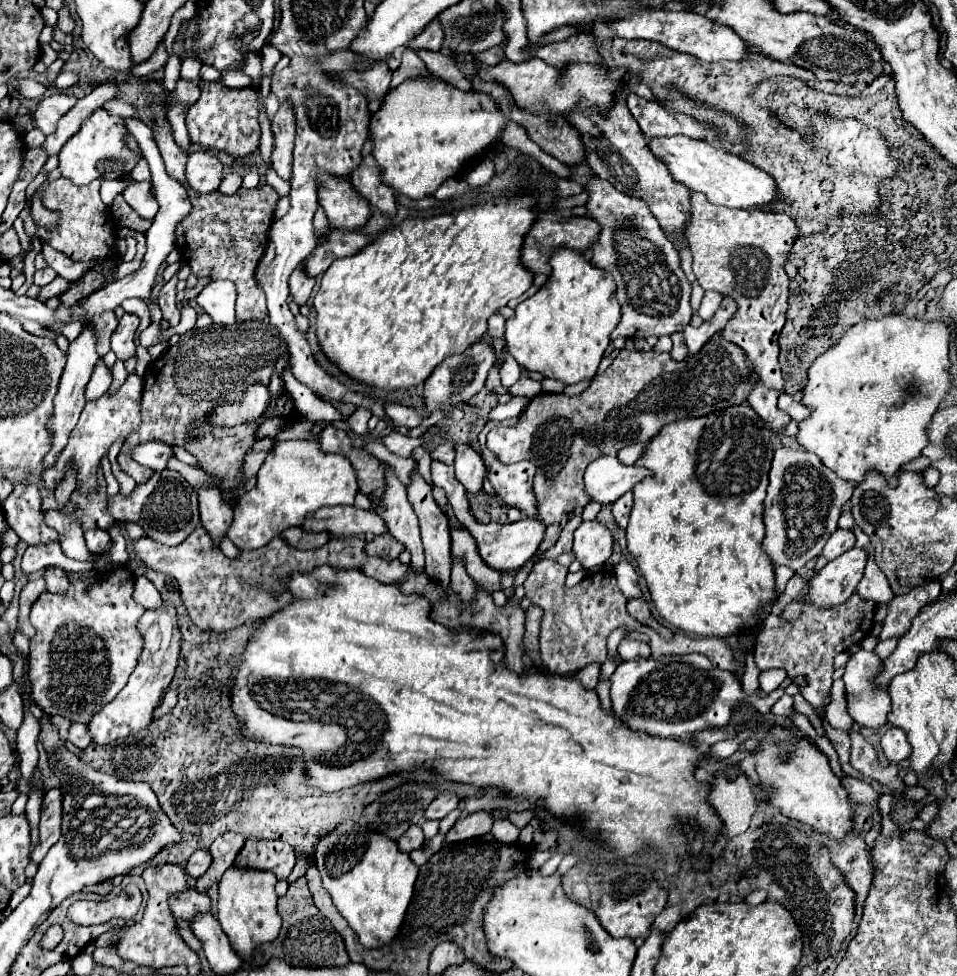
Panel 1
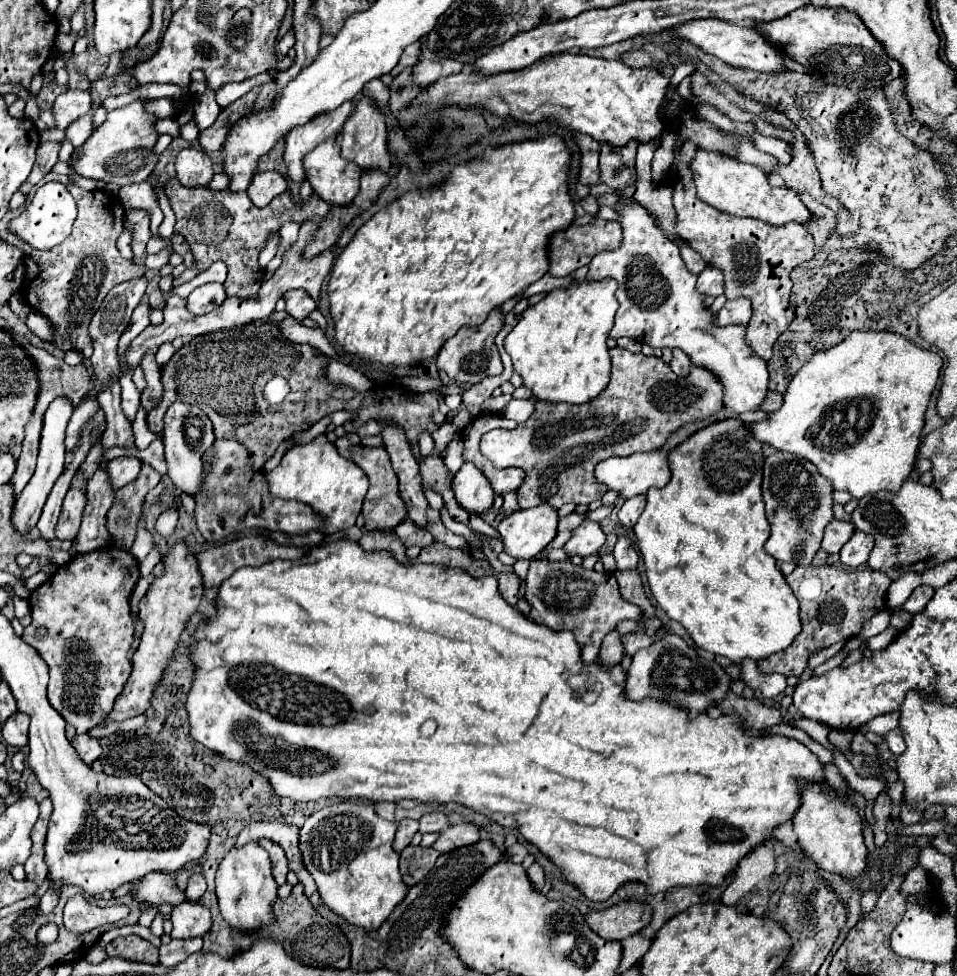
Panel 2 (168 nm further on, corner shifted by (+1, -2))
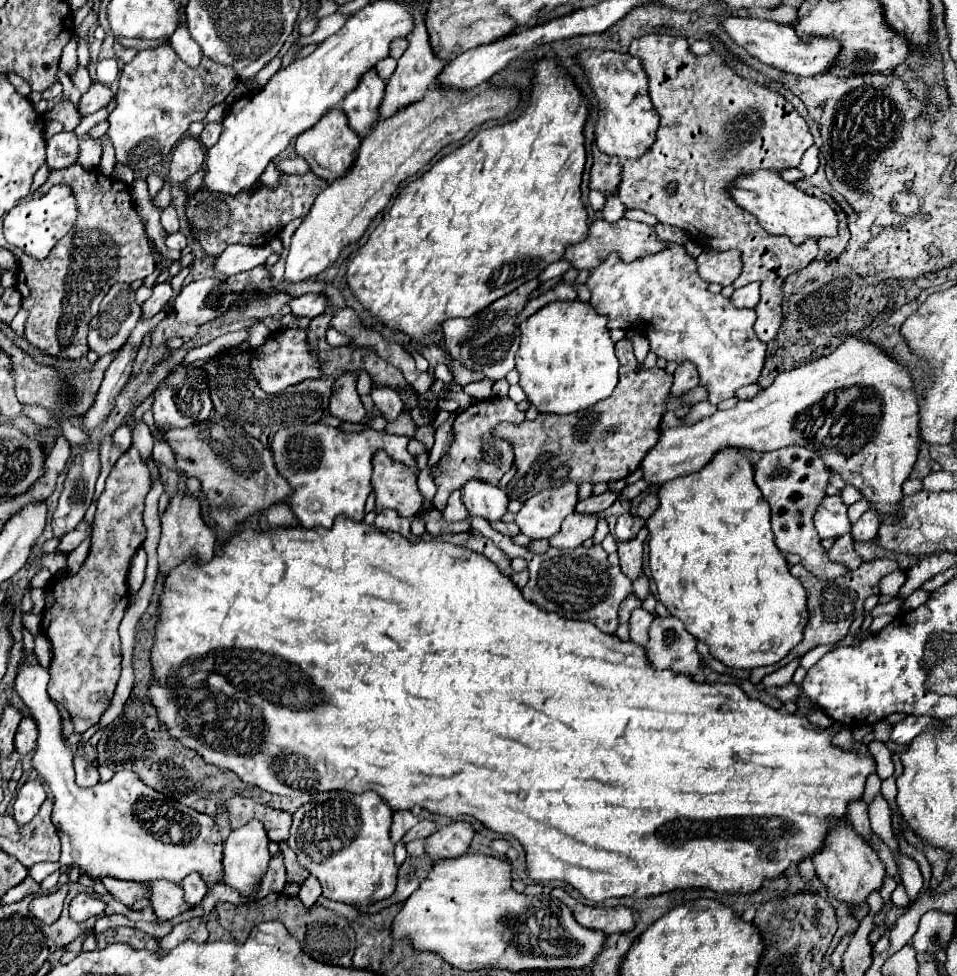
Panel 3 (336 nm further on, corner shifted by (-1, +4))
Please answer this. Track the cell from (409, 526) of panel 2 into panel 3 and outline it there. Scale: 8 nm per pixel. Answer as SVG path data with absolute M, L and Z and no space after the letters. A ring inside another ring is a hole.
M431 510L423 516L425 520L425 526L427 526L427 532L433 534L433 536L439 536L439 534L449 534L449 532L469 532L471 530L471 520L461 520L461 522L447 522L443 518L443 514L439 510Z

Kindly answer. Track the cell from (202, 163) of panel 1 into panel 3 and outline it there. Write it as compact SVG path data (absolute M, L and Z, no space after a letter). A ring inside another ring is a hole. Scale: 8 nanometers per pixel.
M191 136L183 138L173 152L167 184L173 184L173 182L183 184L191 174L201 170L203 162L205 162L205 150L201 142Z

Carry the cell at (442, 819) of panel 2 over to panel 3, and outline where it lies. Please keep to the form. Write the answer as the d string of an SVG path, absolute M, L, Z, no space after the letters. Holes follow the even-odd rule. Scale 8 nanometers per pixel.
M421 820L415 828L411 828L409 832L407 832L407 836L401 840L401 842L411 842L411 840L417 840L417 838L427 838L427 836L431 836L433 832L437 830L437 826L431 822L431 820Z

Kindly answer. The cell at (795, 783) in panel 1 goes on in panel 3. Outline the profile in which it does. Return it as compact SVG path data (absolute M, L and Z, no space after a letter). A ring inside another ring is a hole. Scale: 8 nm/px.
M845 820L833 822L825 848L821 852L817 852L811 860L815 864L815 872L817 872L819 880L827 888L827 894L831 898L845 902L851 910L861 908L865 904L867 896L871 892L879 890L885 880L885 868L883 868L883 862L879 860L877 852L861 836L857 836L853 826Z

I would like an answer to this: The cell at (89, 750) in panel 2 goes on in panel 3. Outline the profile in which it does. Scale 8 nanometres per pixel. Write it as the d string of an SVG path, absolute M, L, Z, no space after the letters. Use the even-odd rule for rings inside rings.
M79 752L75 760L75 780L81 788L91 788L99 782L99 772L91 766L91 760L85 760L85 756Z

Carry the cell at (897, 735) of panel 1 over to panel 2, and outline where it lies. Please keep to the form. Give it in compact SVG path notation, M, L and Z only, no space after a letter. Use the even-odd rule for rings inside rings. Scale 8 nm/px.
M899 728L891 730L891 732L885 736L885 742L887 742L889 750L891 750L895 756L903 754L903 750L905 750L905 740L903 740L903 734L901 734Z

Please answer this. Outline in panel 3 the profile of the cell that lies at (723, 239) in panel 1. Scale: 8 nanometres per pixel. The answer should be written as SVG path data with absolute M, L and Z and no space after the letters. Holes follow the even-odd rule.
M649 34L643 38L635 38L629 44L629 54L637 56L643 64L643 70L649 78L649 96L661 118L657 142L645 152L639 160L627 160L623 164L623 180L619 186L619 198L627 208L637 208L649 212L659 218L663 224L677 226L685 230L691 238L707 238L705 244L715 250L741 250L743 254L743 270L741 276L733 282L733 288L745 286L749 282L761 282L761 300L755 306L757 320L755 332L761 342L771 342L781 326L781 286L783 280L805 268L817 256L817 240L807 240L801 246L791 244L787 236L773 236L765 232L755 216L743 208L739 208L729 194L729 186L735 176L755 172L755 170L785 170L799 166L803 152L813 144L813 136L805 118L785 100L783 94L761 86L753 80L745 80L737 76L729 66L725 66L723 58L717 52L709 52L705 56L695 56L689 50L689 42L685 36L661 36ZM669 182L677 182L677 192L667 194L665 186Z

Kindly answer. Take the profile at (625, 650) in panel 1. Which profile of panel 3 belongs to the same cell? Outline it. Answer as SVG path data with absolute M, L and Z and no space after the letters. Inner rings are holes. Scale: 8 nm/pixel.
M635 608L635 610L631 612L629 622L631 622L631 640L633 640L633 642L637 642L637 644L641 644L641 646L647 644L647 640L649 640L647 630L649 630L651 620L653 620L653 614L649 614L649 612L643 610L643 608Z

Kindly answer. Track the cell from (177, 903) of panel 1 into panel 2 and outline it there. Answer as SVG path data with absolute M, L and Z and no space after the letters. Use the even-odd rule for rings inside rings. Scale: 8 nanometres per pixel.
M151 872L143 878L139 886L131 890L139 902L151 902L155 906L177 906L181 902L187 902L185 892L177 888L175 880L165 872Z

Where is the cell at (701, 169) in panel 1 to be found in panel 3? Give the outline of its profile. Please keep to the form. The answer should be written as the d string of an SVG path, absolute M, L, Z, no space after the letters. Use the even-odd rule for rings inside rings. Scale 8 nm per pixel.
M757 170L753 174L739 176L731 186L731 194L741 208L751 212L759 224L767 228L767 232L789 236L793 244L803 244L809 238L819 240L823 236L837 236L837 214L833 208L825 200L813 198L801 192L795 184L785 182L779 172Z

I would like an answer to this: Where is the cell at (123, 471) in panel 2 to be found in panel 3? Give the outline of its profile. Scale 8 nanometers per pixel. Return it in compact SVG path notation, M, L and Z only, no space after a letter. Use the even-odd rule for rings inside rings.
M131 446L113 466L105 490L97 502L95 512L95 524L93 524L93 540L91 540L91 552L81 566L81 570L75 576L57 574L51 578L51 582L45 586L47 604L43 610L43 634L53 644L53 660L51 660L51 680L49 680L49 696L63 704L67 712L71 714L71 722L75 728L75 734L87 732L93 724L99 722L101 714L109 706L115 686L119 682L121 674L121 640L119 640L119 624L123 620L123 614L129 606L129 590L127 590L127 572L129 562L137 548L141 548L145 540L145 526L143 526L143 506L145 496L151 488L149 482L149 468L143 464L139 452Z

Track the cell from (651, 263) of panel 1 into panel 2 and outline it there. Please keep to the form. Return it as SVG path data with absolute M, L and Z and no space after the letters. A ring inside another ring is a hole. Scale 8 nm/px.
M619 198L619 204L615 204L613 208L619 214L617 222L621 224L621 230L623 230L621 246L617 250L605 250L605 252L597 254L589 262L589 272L587 272L589 280L615 278L619 284L617 292L615 292L619 310L615 316L615 326L611 330L611 336L615 340L621 336L629 336L639 342L643 336L643 342L651 344L653 348L665 348L665 346L681 348L691 358L691 362L695 366L703 366L719 376L719 380L725 388L725 406L729 410L733 410L735 414L759 410L759 406L761 406L761 402L765 402L765 396L769 390L769 372L767 372L767 362L761 360L757 354L753 354L753 350L745 344L745 326L715 328L711 324L715 316L701 304L703 296L695 288L697 276L693 276L687 270L687 266L681 258L679 246L661 234L661 230L655 226L649 212L639 202L635 202L631 198Z

